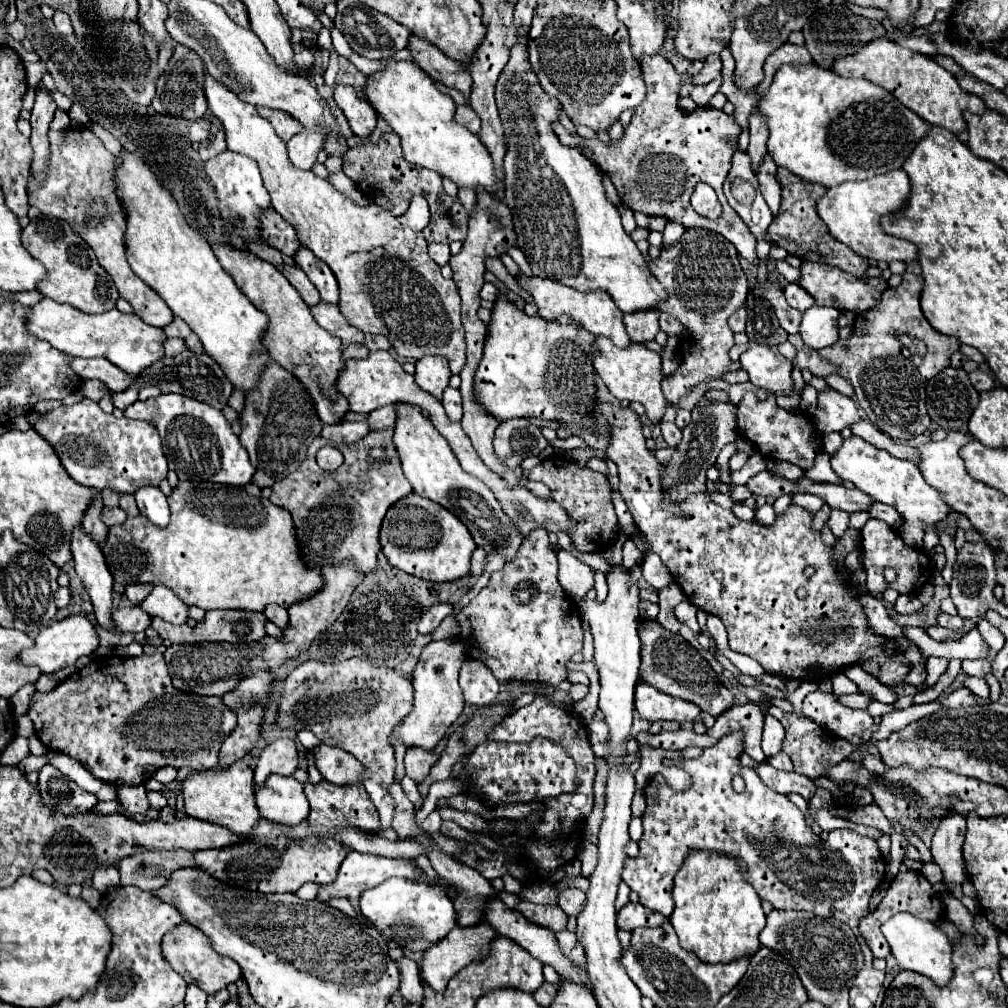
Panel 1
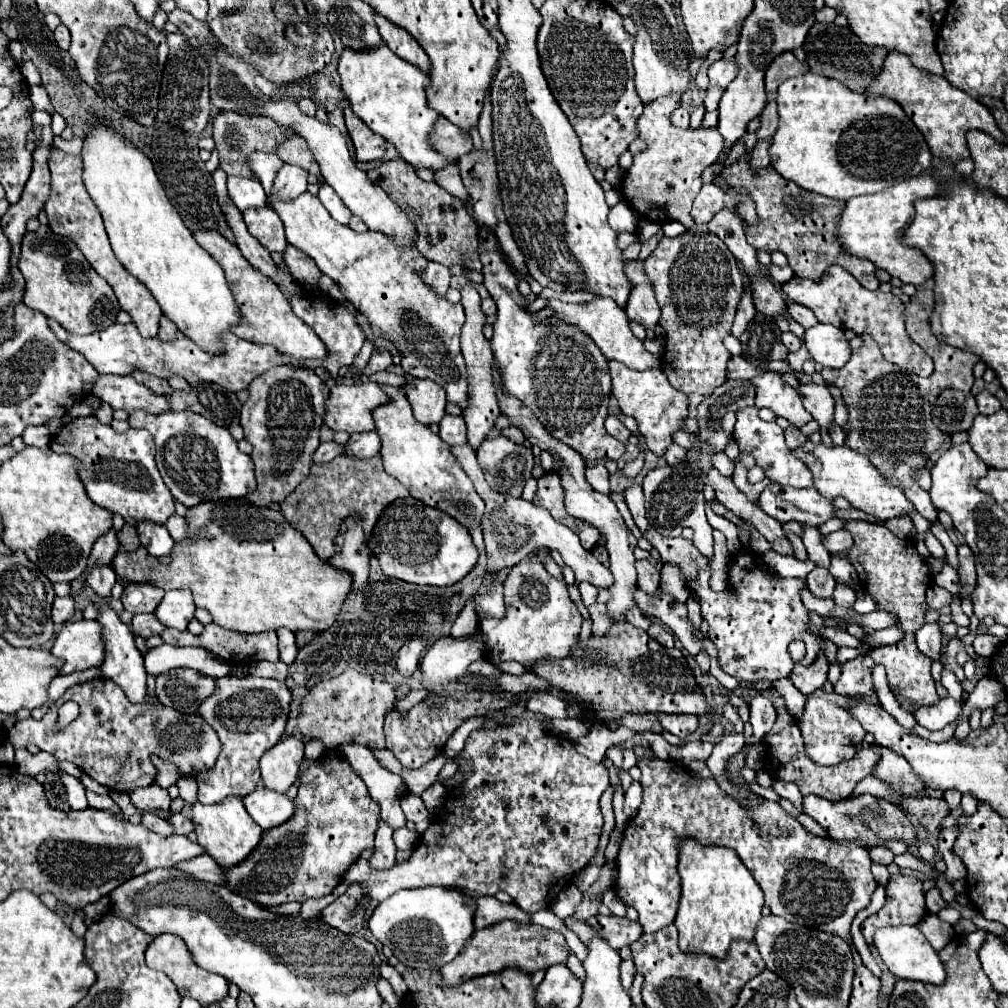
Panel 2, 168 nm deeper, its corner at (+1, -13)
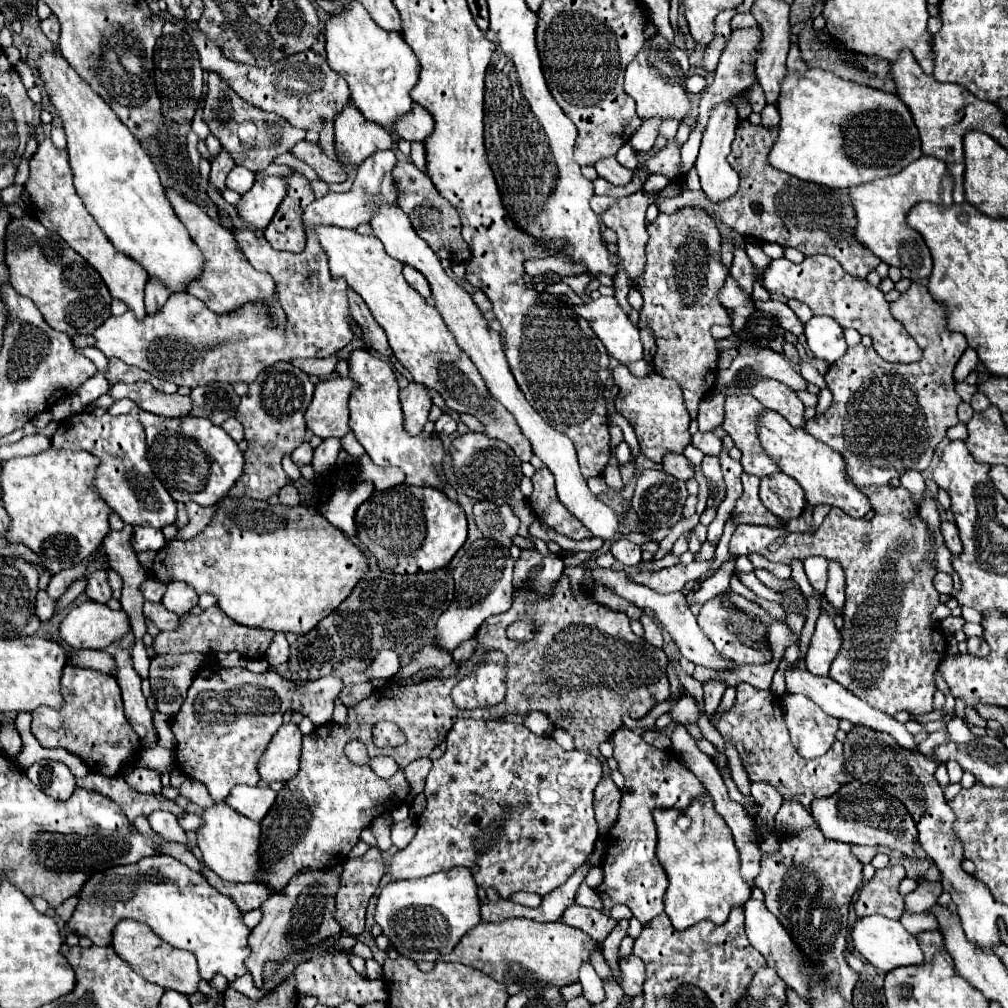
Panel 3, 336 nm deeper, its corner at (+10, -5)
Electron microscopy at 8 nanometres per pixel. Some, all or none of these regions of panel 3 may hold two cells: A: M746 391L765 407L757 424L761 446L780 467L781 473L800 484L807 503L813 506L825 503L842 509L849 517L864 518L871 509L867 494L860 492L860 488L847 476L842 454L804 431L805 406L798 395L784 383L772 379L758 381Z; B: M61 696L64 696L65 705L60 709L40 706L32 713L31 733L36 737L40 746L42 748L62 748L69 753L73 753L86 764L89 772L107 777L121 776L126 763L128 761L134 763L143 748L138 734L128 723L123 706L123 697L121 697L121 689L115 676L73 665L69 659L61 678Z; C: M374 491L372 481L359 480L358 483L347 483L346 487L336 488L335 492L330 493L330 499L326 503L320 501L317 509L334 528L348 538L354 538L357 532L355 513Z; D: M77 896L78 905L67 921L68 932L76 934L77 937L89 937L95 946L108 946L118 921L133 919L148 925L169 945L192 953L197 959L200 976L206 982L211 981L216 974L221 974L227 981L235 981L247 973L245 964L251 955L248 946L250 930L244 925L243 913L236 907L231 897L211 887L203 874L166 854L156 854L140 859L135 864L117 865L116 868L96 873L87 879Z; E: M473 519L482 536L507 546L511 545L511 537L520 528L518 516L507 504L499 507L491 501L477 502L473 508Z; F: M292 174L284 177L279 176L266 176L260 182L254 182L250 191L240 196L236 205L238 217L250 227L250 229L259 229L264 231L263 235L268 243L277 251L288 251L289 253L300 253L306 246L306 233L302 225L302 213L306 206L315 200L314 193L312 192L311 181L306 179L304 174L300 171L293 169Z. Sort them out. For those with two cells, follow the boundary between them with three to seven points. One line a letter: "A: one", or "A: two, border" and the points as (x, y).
A: two, border (765, 408), (775, 410), (794, 427), (802, 428)
B: one
C: one
D: one
E: one
F: two, border (283, 177), (286, 183), (286, 192), (264, 230)

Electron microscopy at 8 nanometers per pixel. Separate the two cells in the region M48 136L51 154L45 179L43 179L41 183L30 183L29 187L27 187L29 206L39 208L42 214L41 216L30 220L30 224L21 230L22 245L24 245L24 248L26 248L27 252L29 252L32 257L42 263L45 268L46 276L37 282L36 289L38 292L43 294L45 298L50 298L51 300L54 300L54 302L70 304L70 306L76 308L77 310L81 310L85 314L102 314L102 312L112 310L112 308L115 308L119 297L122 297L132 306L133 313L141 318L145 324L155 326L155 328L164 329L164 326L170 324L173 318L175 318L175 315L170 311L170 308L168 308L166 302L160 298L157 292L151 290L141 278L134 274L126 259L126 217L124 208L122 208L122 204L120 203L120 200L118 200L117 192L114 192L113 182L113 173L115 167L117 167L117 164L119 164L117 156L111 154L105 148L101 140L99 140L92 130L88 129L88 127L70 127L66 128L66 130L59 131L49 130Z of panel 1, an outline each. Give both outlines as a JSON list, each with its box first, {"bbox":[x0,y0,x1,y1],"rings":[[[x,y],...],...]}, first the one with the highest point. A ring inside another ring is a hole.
[{"bbox":[27,127,175,328],"rings":[[[88,127],[49,130],[50,159],[45,179],[27,187],[29,206],[35,206],[47,216],[65,220],[92,248],[96,258],[112,277],[119,297],[124,298],[145,324],[162,328],[175,318],[166,302],[134,274],[126,259],[124,208],[114,192],[113,173],[119,161]]]},{"bbox":[21,213,119,314],"rings":[[[42,213],[21,230],[21,241],[27,252],[45,268],[46,276],[36,284],[36,289],[45,298],[70,304],[85,314],[102,314],[115,308],[119,293],[112,277],[100,266],[92,248],[68,222]]]}]

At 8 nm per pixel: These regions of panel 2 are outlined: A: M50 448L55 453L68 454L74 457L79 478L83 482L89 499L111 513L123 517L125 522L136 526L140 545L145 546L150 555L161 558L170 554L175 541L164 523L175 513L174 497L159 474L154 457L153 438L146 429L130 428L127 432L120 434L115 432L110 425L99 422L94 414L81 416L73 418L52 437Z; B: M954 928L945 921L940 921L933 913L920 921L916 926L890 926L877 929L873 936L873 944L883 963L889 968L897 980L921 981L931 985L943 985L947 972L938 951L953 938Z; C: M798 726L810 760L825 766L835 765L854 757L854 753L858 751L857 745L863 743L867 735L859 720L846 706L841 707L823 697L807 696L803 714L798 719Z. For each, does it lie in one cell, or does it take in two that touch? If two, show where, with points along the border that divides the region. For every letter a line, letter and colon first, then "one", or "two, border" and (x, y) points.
A: two, border (163, 524), (143, 519), (136, 525)
B: two, border (915, 926), (926, 939), (937, 952)
C: one

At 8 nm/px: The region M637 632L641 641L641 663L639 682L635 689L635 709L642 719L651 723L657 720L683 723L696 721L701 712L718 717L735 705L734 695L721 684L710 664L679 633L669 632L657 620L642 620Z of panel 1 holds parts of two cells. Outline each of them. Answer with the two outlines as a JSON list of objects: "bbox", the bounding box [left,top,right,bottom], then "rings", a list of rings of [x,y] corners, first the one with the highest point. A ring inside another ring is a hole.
[{"bbox":[638,620,735,716],"rings":[[[642,620],[638,626],[641,641],[639,681],[681,698],[701,708],[701,712],[720,716],[735,705],[734,695],[723,686],[710,664],[679,633],[669,632],[657,620]]]},{"bbox":[635,681,701,722],"rings":[[[639,681],[635,689],[635,709],[642,719],[656,722],[657,720],[687,722],[696,721],[701,708],[681,698],[666,695],[656,688]]]}]

